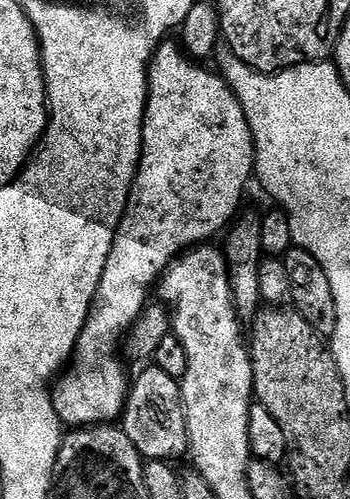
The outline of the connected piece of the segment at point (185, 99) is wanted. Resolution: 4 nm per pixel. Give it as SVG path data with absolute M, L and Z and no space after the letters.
M169 42L159 43L150 58L150 69L146 73L148 93L142 122L142 156L126 202L126 212L116 225L108 265L104 265L104 277L100 277L86 324L78 344L74 346L72 362L51 388L53 409L70 429L110 425L121 420L131 380L128 375L126 379L120 348L140 313L151 302L150 290L153 287L155 290L156 284L179 255L213 240L210 239L213 235L221 236L231 226L240 211L242 190L254 175L254 138L248 117L244 117L244 109L234 96L234 90L217 70L209 71L206 68L209 66L191 59L177 42Z

